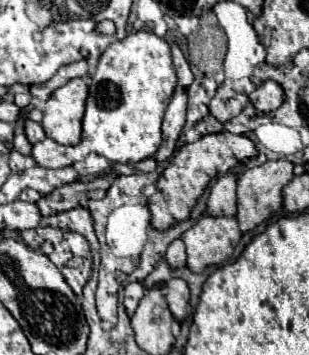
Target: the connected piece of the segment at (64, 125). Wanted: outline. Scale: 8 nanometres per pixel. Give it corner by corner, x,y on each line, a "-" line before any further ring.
74,78
64,88
54,90
42,112
42,128
46,136
62,146
76,146
82,134
86,98
88,86
84,78

